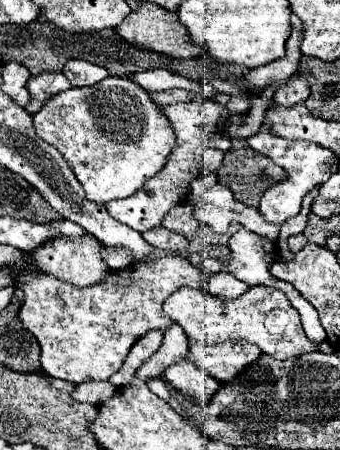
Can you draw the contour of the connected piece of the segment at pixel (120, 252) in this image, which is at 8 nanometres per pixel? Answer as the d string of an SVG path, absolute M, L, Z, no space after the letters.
M101 243L101 257L103 257L103 263L115 271L129 267L133 263L133 255L125 247L107 247Z

